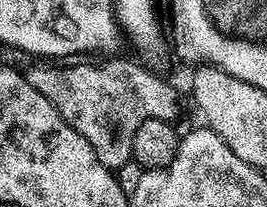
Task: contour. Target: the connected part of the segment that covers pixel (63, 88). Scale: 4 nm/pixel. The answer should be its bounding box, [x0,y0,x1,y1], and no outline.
[25,58,182,170]

